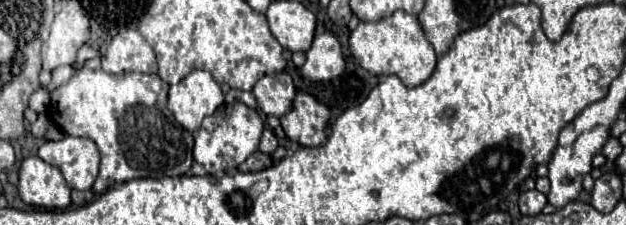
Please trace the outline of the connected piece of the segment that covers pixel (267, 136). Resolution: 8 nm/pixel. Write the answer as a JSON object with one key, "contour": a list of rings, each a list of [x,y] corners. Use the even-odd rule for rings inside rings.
{"contour":[[[265,129],[263,131],[263,137],[261,137],[261,145],[259,145],[259,151],[263,151],[263,153],[273,153],[277,149],[277,137],[273,135],[273,131],[271,129]]]}

